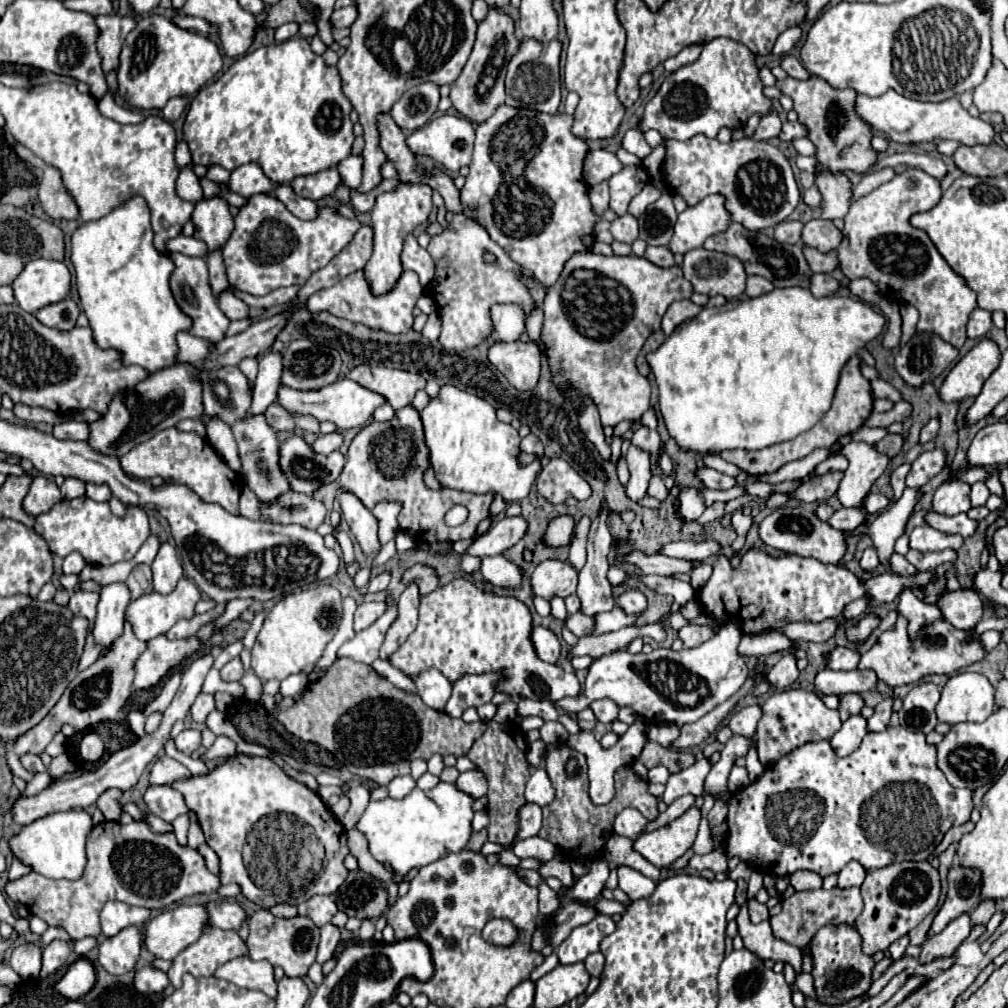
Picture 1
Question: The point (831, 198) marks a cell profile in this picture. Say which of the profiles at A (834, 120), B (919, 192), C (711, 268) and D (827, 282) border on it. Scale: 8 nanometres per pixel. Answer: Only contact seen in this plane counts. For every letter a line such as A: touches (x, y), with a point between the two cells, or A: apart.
A: touches (826, 167)
B: touches (847, 209)
C: apart
D: apart

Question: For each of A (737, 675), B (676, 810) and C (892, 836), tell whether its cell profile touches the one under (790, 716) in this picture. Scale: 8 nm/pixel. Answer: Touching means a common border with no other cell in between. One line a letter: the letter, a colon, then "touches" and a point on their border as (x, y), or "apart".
A: apart
B: apart
C: touches (797, 747)

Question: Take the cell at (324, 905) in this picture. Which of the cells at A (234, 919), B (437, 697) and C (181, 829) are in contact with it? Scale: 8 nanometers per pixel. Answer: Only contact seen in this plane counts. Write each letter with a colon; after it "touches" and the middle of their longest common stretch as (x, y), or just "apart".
A: apart
B: apart
C: apart

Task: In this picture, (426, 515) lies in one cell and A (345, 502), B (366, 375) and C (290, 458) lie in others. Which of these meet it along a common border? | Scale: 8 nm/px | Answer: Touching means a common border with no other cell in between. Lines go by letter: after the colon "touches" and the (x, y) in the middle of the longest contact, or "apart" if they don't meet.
A: touches (357, 496)
B: touches (403, 407)
C: touches (342, 466)

